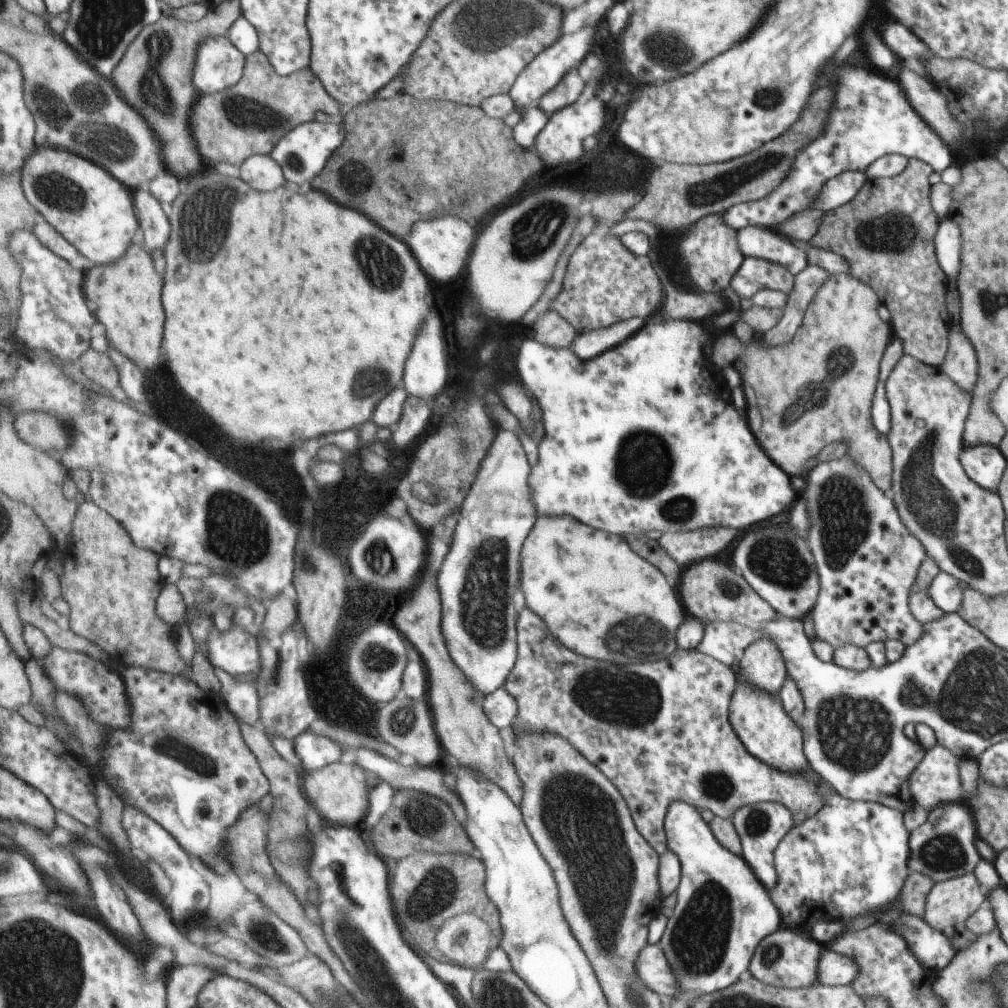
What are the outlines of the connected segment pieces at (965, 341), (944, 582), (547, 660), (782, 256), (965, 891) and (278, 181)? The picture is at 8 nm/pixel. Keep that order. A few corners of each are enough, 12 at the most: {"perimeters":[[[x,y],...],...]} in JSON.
{"perimeters":[[[958,320],[939,369],[972,392],[978,376],[977,354]],[[939,571],[928,595],[945,613],[961,608],[961,586]],[[524,606],[515,737],[569,739],[658,854],[667,806],[795,826],[837,794],[751,755],[734,674],[695,649],[617,666]],[[774,229],[737,231],[743,259],[767,259],[792,275],[808,265],[806,250]],[[972,873],[934,882],[922,919],[955,954],[966,922],[985,900]],[[272,155],[249,157],[240,178],[261,192],[287,184]]]}

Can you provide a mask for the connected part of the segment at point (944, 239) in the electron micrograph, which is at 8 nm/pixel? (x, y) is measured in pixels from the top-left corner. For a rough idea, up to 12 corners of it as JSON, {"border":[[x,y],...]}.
{"border":[[939,220],[934,253],[946,281],[960,273],[960,228]]}

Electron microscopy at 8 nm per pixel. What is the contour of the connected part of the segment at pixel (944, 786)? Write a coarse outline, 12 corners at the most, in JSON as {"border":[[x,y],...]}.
{"border":[[926,749],[908,778],[913,803],[929,812],[963,800],[959,759]]}

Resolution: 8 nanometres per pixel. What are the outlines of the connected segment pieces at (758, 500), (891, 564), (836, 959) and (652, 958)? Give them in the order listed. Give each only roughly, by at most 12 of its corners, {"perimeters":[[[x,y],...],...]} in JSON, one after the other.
{"perimeters":[[[697,321],[526,336],[538,520],[745,530],[795,498]],[[845,454],[807,471],[814,636],[915,645],[927,556]],[[822,948],[817,985],[849,985],[860,970],[854,960]],[[659,945],[635,958],[635,976],[658,996],[678,997],[681,986]]]}

